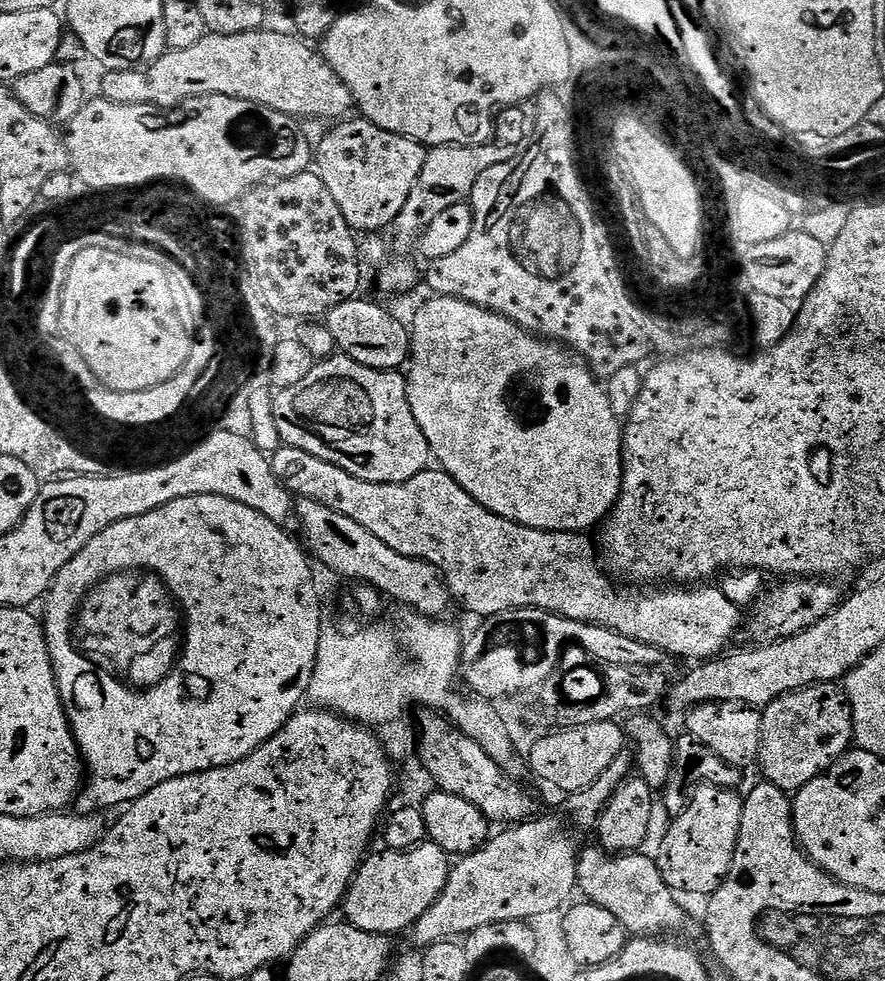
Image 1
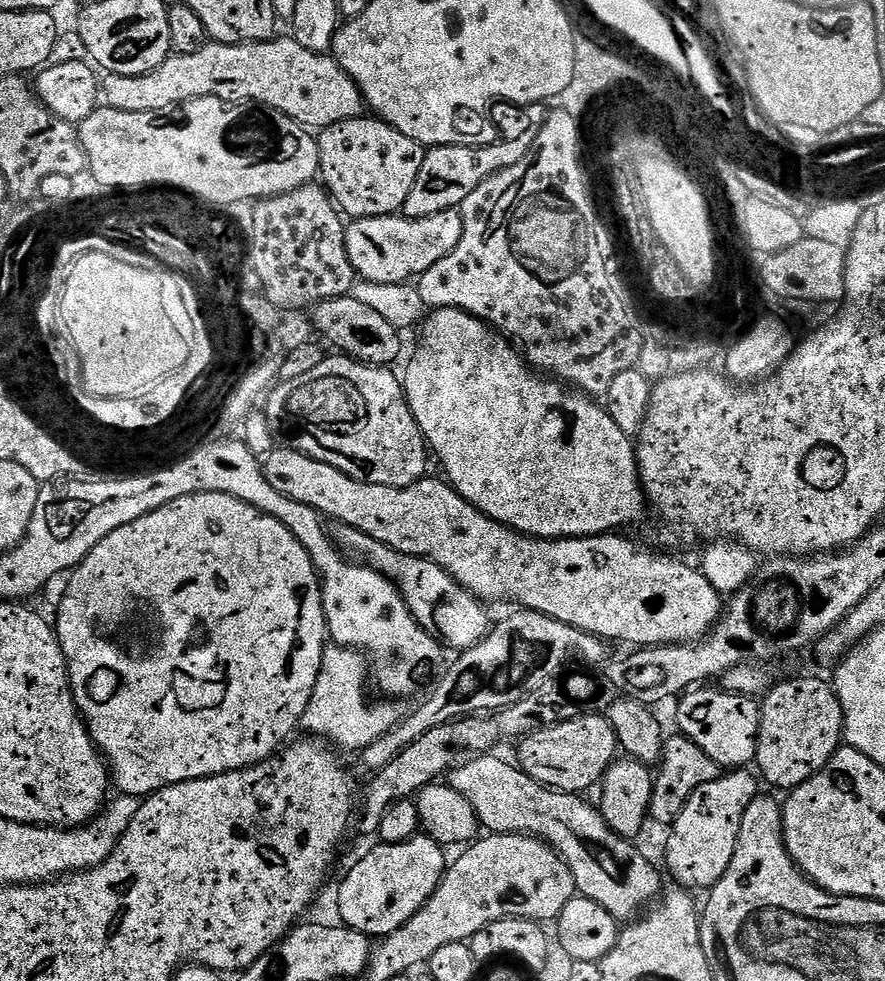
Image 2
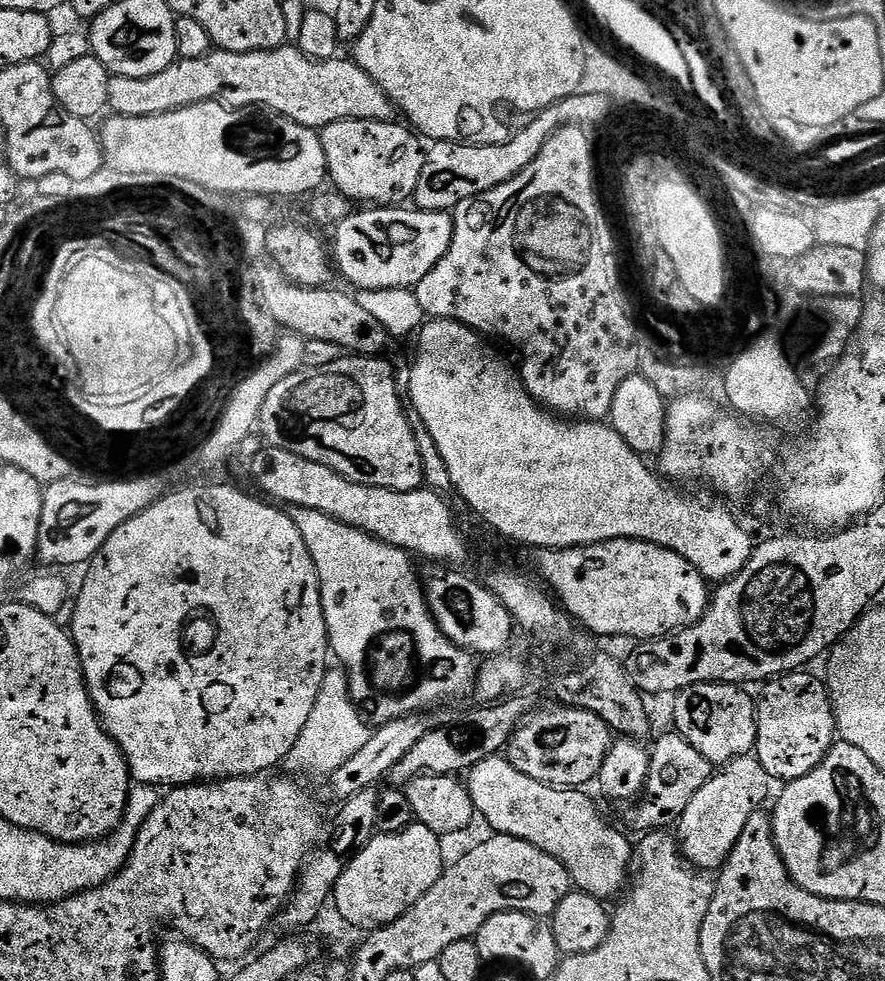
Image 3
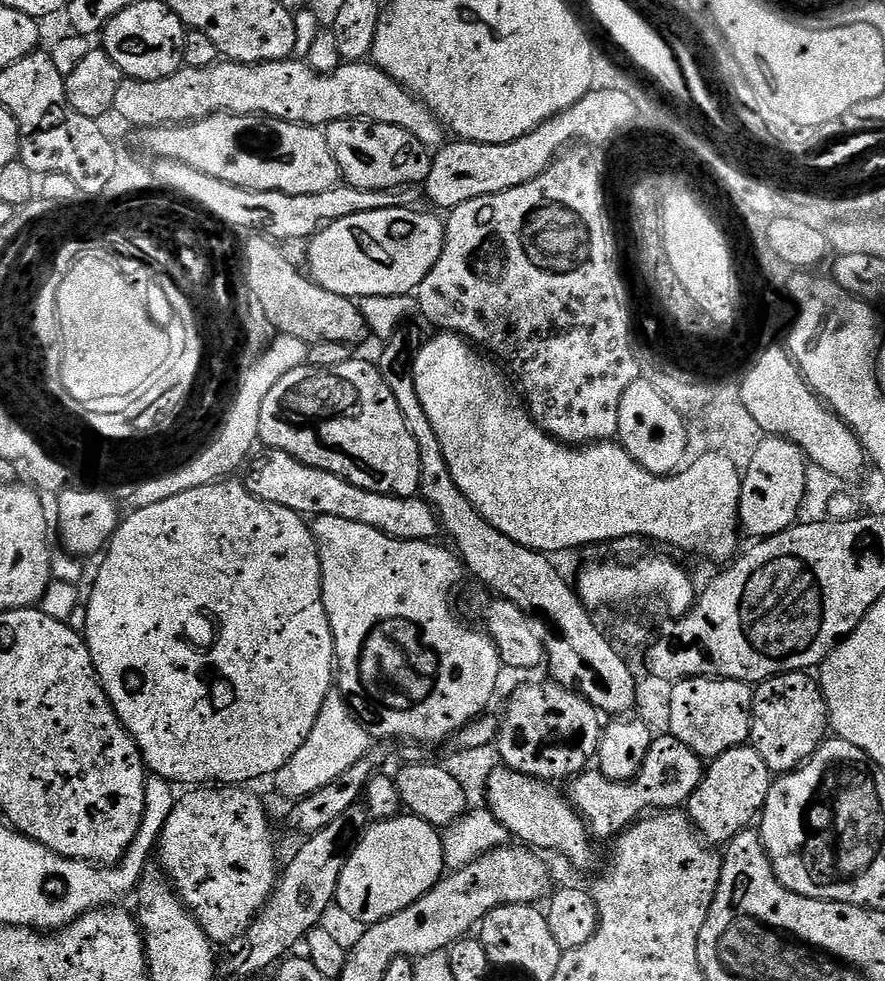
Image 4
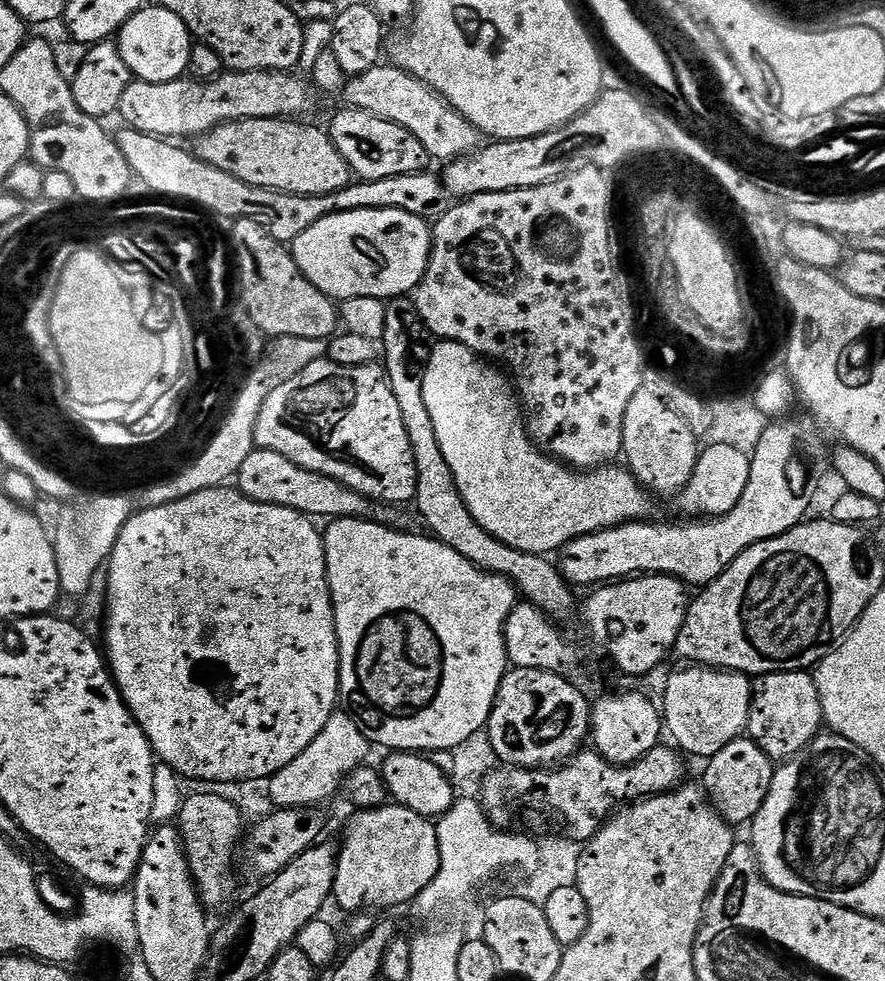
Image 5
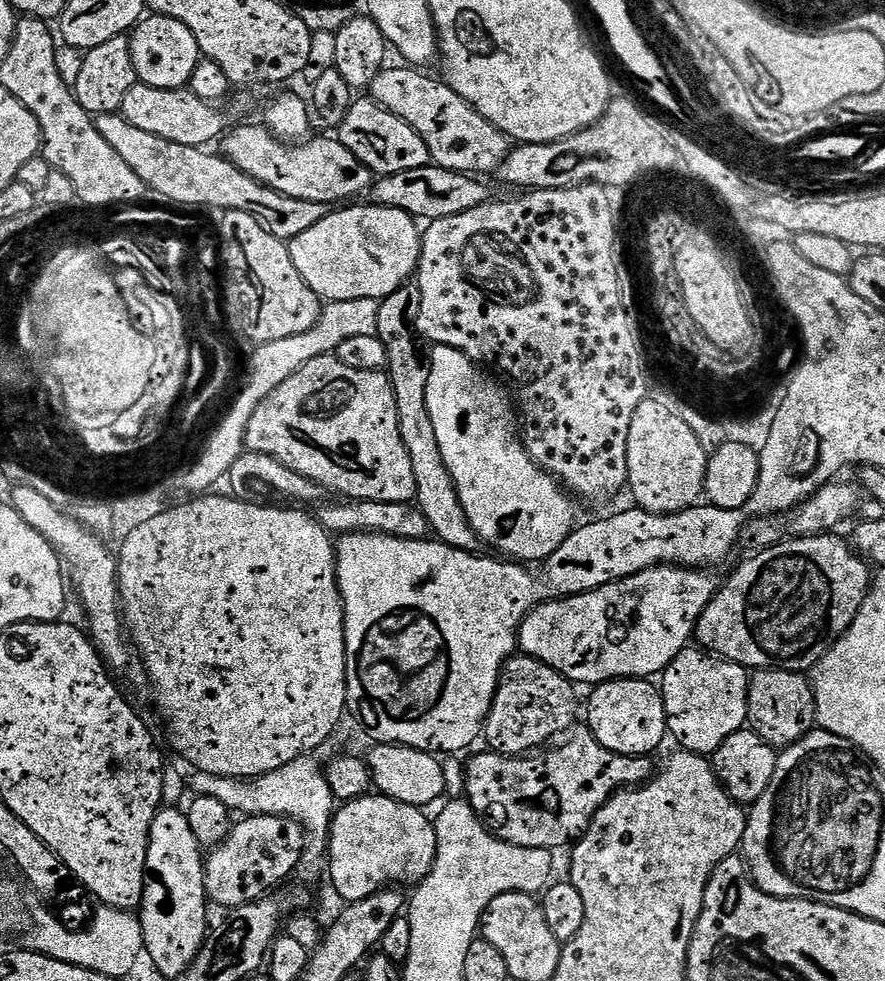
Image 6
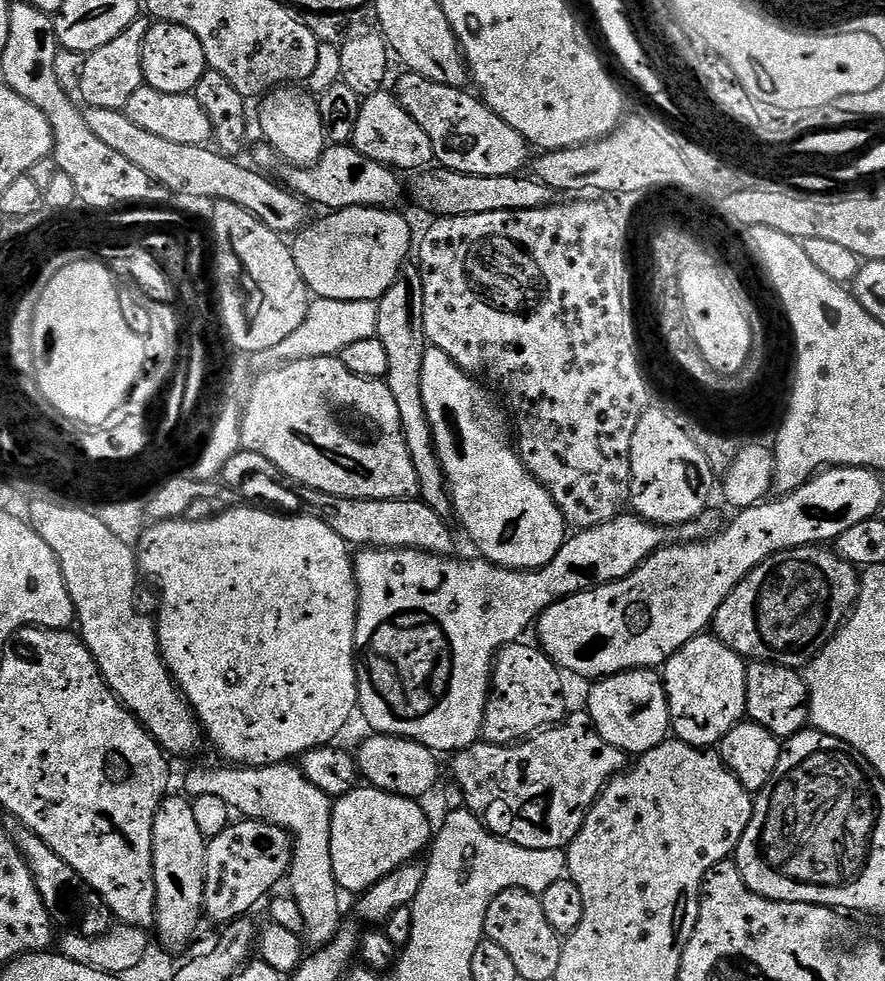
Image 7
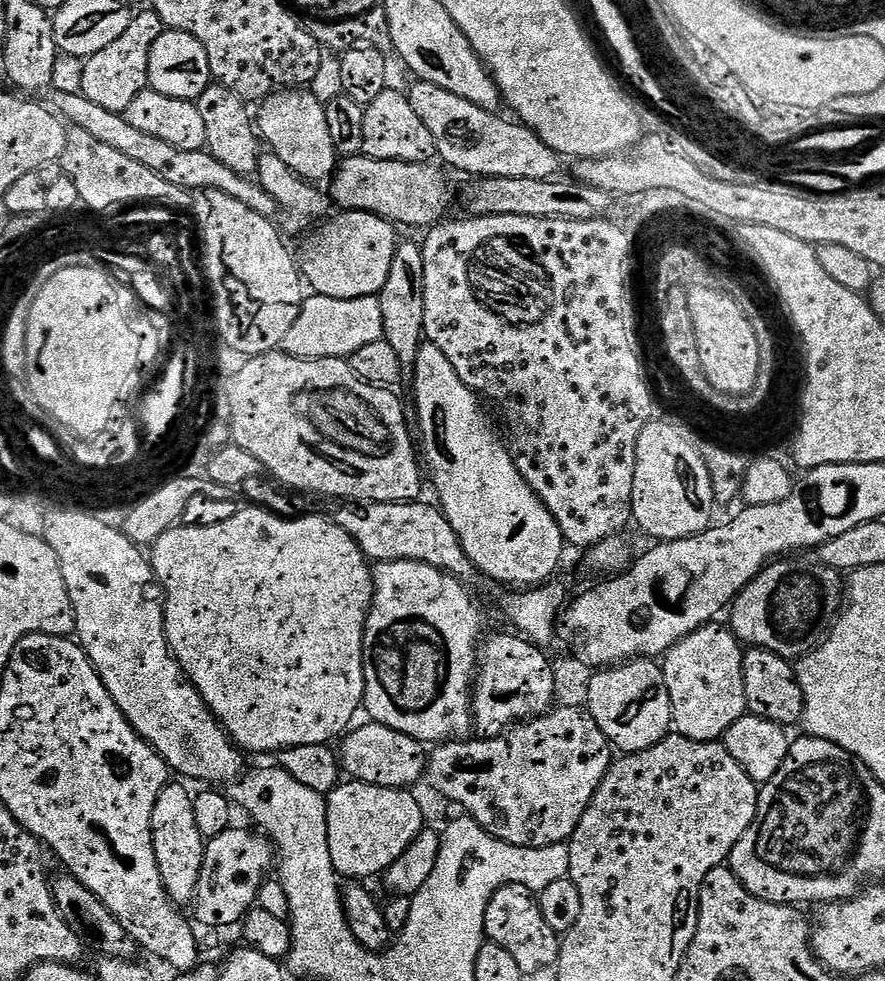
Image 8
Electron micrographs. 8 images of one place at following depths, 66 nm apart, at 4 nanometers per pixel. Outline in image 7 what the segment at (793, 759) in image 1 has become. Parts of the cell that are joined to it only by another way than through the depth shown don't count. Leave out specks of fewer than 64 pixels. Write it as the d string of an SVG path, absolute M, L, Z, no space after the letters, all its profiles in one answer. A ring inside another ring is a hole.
M753 660L747 665L748 677L746 678L746 716L751 723L770 730L770 734L787 738L805 731L809 727L808 714L808 682L797 669L787 668L781 664L772 664L768 660Z

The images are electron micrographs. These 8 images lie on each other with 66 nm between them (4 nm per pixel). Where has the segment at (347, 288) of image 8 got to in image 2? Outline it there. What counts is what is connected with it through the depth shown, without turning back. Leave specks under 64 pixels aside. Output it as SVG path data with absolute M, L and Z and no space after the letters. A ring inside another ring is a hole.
M447 208L429 218L410 219L402 214L394 216L379 216L378 218L355 219L345 229L347 234L346 246L350 256L352 268L361 279L374 282L386 282L387 284L407 283L418 278L434 263L450 254L458 241L462 238L462 216L457 208Z

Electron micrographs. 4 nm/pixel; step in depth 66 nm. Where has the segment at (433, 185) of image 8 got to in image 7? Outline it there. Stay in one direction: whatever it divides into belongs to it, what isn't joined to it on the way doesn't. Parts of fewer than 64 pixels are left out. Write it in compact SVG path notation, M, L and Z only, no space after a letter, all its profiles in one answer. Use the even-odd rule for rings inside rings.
M334 144L325 147L318 162L310 168L287 169L289 172L282 177L288 191L307 200L309 205L321 204L324 210L335 210L346 207L374 207L387 209L395 205L400 196L400 180L391 168L385 164L374 162L363 156L357 148L348 144Z

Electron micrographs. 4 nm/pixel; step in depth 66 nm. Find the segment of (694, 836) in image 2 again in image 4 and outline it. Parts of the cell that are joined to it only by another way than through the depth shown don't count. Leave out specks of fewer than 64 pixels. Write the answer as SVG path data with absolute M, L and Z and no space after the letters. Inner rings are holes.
M751 746L726 750L726 754L715 757L707 765L698 790L694 790L688 799L688 818L709 845L727 845L763 812L773 779L774 773L766 766L766 762L762 762L762 754L758 754L758 750Z

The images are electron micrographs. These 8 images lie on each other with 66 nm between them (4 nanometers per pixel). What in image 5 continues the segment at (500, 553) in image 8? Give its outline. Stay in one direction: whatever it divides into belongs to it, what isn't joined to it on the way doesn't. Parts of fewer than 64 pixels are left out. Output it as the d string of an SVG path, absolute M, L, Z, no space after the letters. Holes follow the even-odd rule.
M440 340L436 342L436 345L434 343L431 345L428 363L424 366L422 394L426 398L426 410L430 410L430 418L434 421L434 431L438 434L438 446L442 446L442 454L446 454L446 462L450 462L450 470L454 474L456 485L470 510L470 514L478 522L478 526L482 526L487 532L494 534L494 538L498 538L498 542L506 542L506 546L514 546L514 550L522 550L523 552L559 553L564 545L571 540L578 539L579 536L585 536L591 532L601 532L619 524L629 524L632 520L646 520L653 515L653 497L649 495L644 485L632 475L627 467L605 466L591 470L573 470L569 465L557 460L556 457L540 451L533 444L532 437L528 434L526 421L522 415L522 405L509 377L499 367L493 366L487 359L477 356L466 346L462 346L453 340Z

